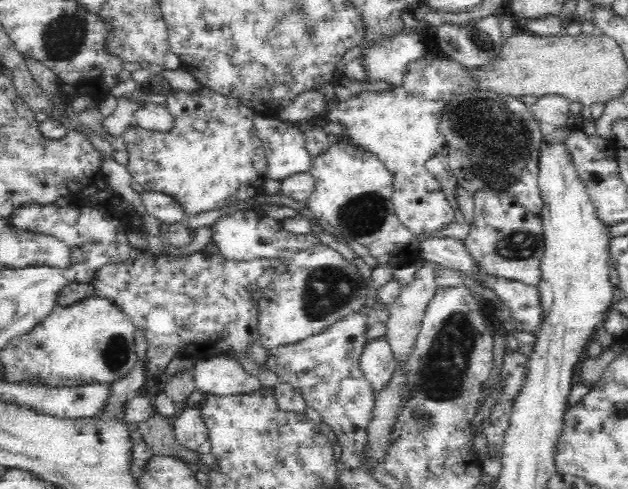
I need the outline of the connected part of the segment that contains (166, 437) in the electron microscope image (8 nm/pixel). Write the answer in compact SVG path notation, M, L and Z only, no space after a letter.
M154 413L148 419L133 425L133 428L143 437L153 455L173 455L188 465L198 461L199 453L184 447L175 438L170 418Z

